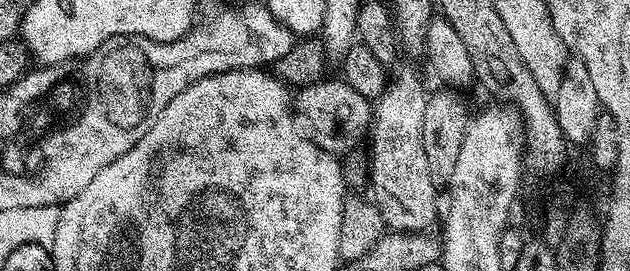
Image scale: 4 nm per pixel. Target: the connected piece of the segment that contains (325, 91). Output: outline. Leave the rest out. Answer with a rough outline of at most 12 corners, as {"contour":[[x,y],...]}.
{"contour":[[345,79],[293,93],[314,143],[342,158],[371,131],[372,104]]}

